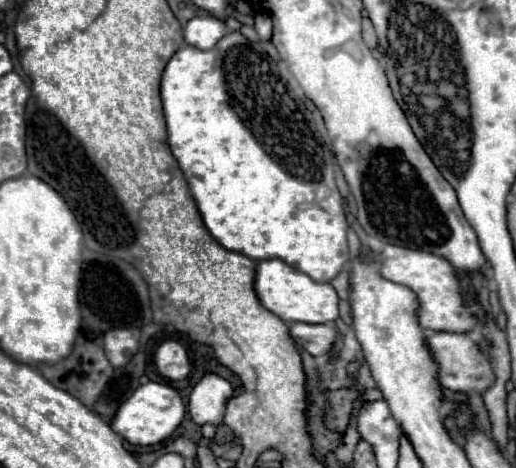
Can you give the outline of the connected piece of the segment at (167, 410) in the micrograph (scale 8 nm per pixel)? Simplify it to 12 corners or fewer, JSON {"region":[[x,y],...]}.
{"region":[[138,386],[110,426],[134,446],[172,436],[186,414],[172,386]]}

